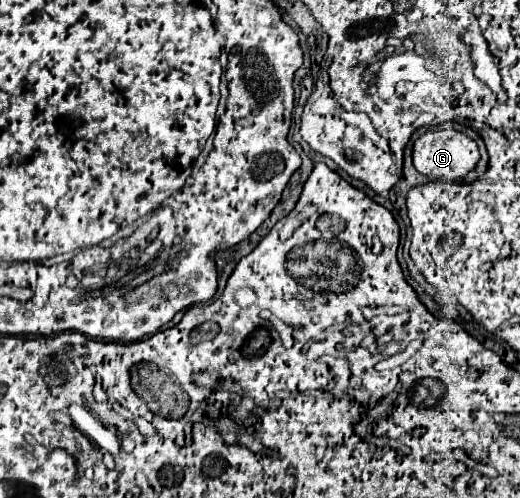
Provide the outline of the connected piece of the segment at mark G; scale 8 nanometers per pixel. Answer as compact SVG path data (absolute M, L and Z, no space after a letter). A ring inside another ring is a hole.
M453 126L429 130L423 136L419 136L413 144L413 164L429 180L461 180L477 168L477 162L477 144L463 132L457 132Z

